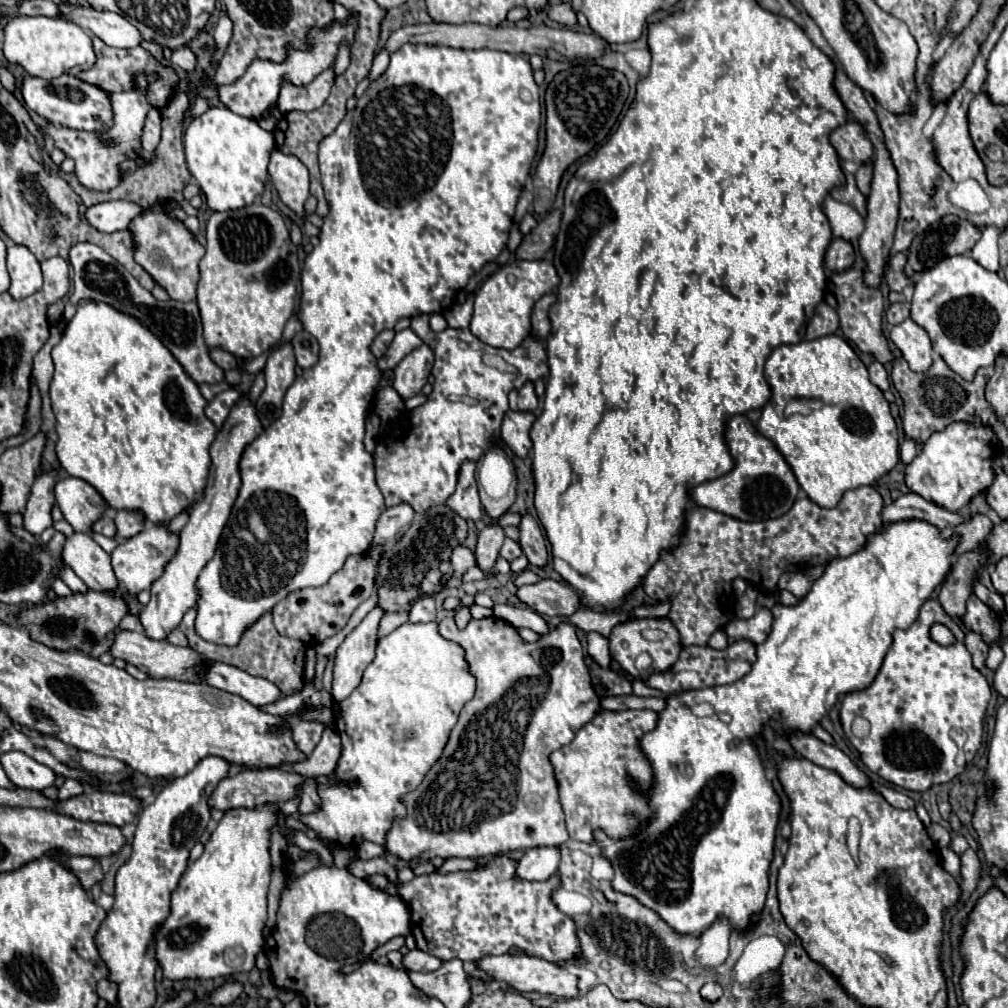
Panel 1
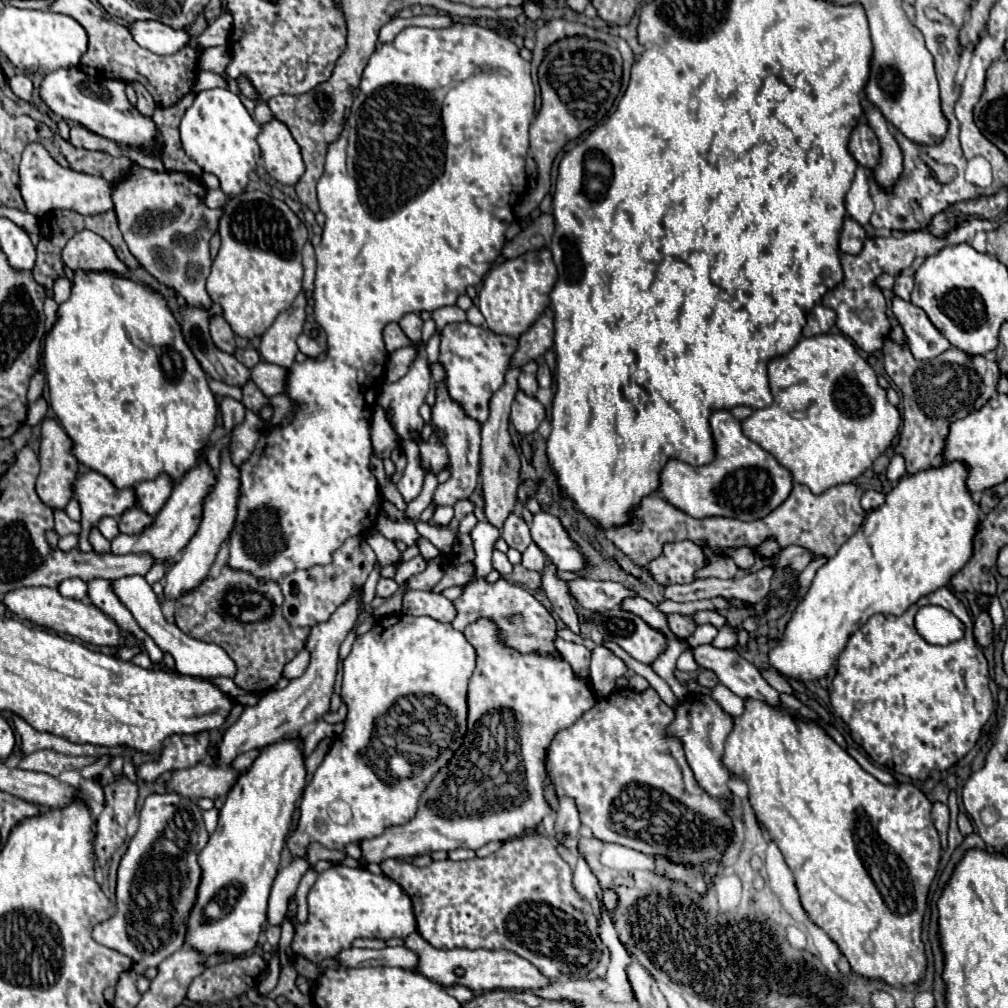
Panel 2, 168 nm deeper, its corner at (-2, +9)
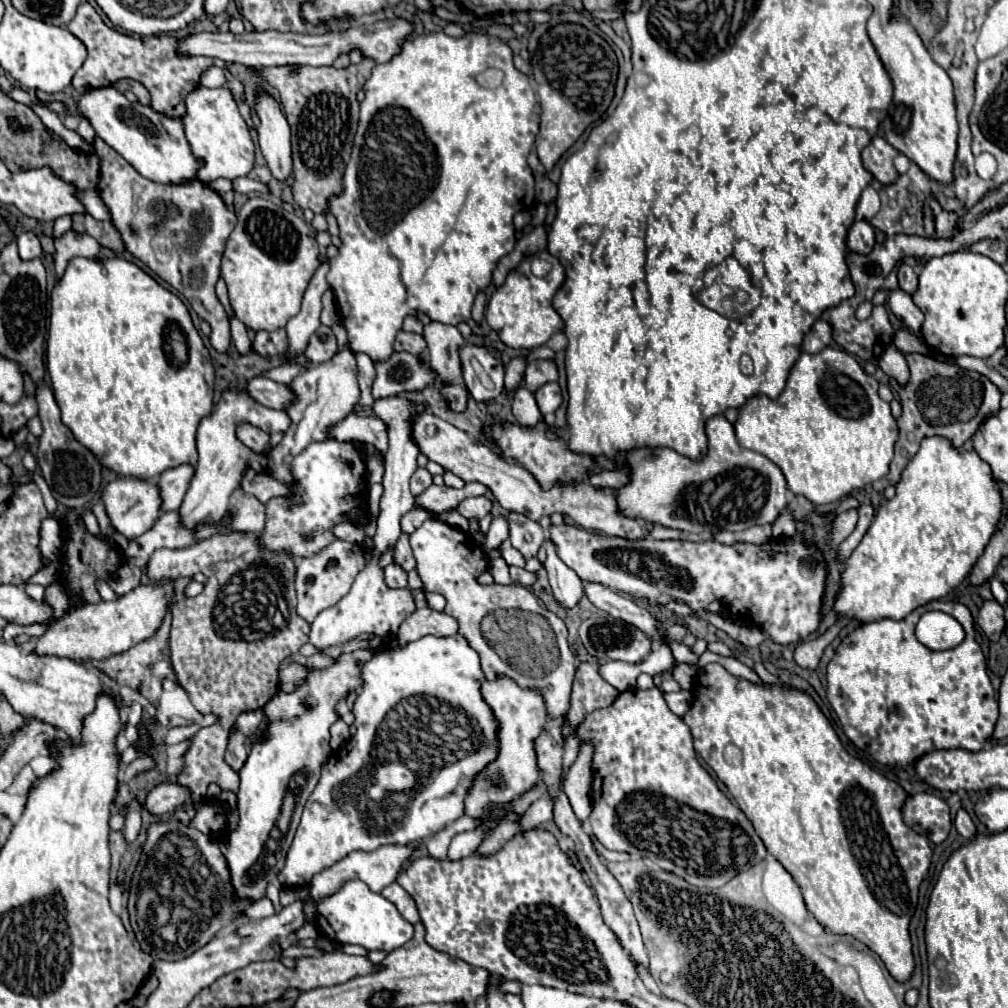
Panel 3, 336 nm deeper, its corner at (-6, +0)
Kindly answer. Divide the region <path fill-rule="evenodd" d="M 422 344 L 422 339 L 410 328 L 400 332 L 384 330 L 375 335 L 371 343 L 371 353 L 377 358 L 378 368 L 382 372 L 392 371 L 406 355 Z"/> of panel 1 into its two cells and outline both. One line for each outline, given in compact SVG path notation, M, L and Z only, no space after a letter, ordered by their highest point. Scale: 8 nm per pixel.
M410 328L395 332L394 340L389 345L386 354L377 359L378 368L382 372L392 371L406 355L412 353L414 349L418 349L422 344L422 339Z
M384 330L380 334L375 335L373 342L371 343L371 353L377 359L383 357L386 351L391 345L392 340L394 340L395 332L394 330Z

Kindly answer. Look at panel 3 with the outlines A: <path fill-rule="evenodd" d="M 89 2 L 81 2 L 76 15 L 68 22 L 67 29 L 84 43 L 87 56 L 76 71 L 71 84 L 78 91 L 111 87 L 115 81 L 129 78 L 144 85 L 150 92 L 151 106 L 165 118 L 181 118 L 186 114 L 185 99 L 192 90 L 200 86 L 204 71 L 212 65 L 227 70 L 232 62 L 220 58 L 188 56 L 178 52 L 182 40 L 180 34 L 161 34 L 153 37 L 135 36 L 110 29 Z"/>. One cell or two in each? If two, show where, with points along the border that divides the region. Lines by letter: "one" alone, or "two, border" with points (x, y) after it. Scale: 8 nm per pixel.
A: one

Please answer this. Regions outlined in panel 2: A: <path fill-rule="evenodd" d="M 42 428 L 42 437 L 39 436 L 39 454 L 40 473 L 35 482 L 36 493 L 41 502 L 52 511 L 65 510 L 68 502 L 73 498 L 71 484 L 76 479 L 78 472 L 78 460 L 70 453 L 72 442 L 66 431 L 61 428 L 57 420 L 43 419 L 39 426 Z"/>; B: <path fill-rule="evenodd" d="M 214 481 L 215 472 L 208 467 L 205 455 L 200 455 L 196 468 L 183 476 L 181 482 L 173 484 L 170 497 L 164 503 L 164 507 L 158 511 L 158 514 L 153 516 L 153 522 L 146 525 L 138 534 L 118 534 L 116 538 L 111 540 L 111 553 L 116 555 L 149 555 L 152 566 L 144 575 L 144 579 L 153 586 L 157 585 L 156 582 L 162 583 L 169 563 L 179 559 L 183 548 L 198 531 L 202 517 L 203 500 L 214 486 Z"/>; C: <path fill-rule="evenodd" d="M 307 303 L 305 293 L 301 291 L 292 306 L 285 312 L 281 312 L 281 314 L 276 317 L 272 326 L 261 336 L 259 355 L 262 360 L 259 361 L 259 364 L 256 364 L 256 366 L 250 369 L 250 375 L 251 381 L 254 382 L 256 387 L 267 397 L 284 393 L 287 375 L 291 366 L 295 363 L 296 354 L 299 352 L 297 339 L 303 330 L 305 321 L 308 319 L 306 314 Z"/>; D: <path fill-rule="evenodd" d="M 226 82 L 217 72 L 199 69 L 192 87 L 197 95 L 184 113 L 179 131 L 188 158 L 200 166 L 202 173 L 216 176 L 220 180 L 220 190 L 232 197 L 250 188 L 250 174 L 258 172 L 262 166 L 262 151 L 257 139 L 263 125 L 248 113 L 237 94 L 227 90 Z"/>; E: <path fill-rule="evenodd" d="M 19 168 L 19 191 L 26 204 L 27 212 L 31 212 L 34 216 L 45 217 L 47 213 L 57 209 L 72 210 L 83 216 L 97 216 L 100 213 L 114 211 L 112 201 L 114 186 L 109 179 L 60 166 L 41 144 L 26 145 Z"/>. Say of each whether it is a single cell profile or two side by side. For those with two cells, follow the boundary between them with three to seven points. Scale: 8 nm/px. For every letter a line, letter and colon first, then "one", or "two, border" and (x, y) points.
A: one
B: one
C: two, border (262, 360), (275, 363), (288, 371)
D: two, border (225, 87), (206, 88), (197, 94)
E: one

